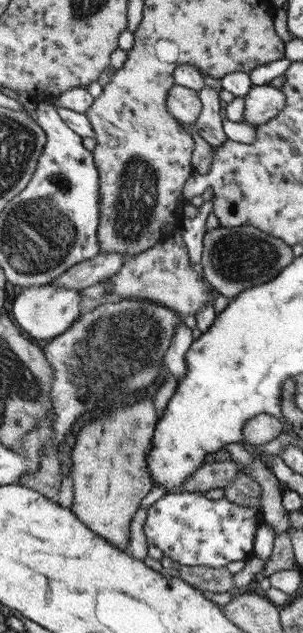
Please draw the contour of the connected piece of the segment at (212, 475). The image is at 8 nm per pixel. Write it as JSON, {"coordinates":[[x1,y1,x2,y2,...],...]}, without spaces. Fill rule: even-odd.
{"coordinates":[[232,459,224,462,203,463,194,475,182,483,180,492,200,492,202,494,207,493,209,489,221,489,234,481,238,473,242,472,239,464]]}

